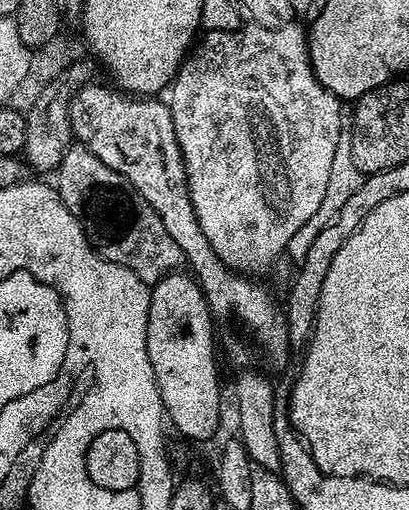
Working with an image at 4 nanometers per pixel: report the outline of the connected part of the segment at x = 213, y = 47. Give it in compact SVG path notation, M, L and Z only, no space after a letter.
M297 25L252 26L242 26L240 31L205 31L196 46L188 52L185 62L167 91L171 117L175 121L175 137L179 137L179 149L185 162L185 182L189 184L189 196L195 209L195 217L199 221L199 229L203 229L203 237L211 241L211 249L215 249L225 266L242 273L257 273L253 271L267 266L272 259L277 259L280 255L284 256L291 237L295 237L295 233L299 233L299 229L303 229L303 225L311 221L315 209L319 209L319 204L323 201L323 193L327 193L327 180L331 178L331 161L335 161L335 145L339 145L343 130L342 100L331 94L315 77L309 60L306 32L300 31L297 28L300 26Z

